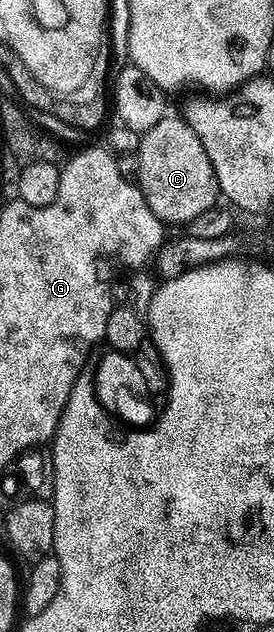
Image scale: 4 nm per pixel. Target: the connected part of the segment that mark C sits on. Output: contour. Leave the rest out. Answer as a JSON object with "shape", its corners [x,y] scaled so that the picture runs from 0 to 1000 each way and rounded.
{"shape":[[[628,187],[577,191],[562,204],[515,212],[511,233],[489,241],[504,248],[493,288],[588,353],[682,356],[730,337],[752,337],[752,331],[792,326],[803,294],[781,280],[781,261],[766,261],[766,248],[752,248],[752,236],[723,223],[723,210],[708,210],[682,187]]]}

